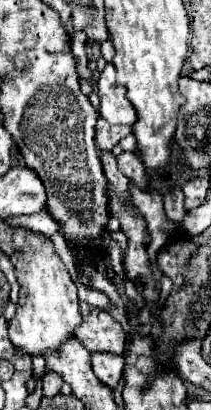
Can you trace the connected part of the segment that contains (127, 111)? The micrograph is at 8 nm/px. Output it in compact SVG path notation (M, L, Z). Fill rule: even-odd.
M108 63L98 81L100 115L112 125L126 125L132 129L138 115L134 113L132 103L124 95L126 95L126 89L120 89L116 85L116 71L112 63Z

